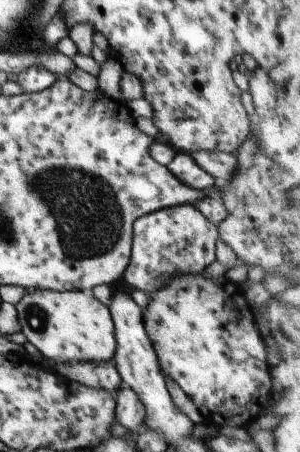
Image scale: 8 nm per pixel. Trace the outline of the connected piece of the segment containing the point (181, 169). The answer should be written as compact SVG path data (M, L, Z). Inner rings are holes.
M177 152L166 167L187 186L197 190L209 189L216 183L215 179L208 172L205 172L187 153Z

